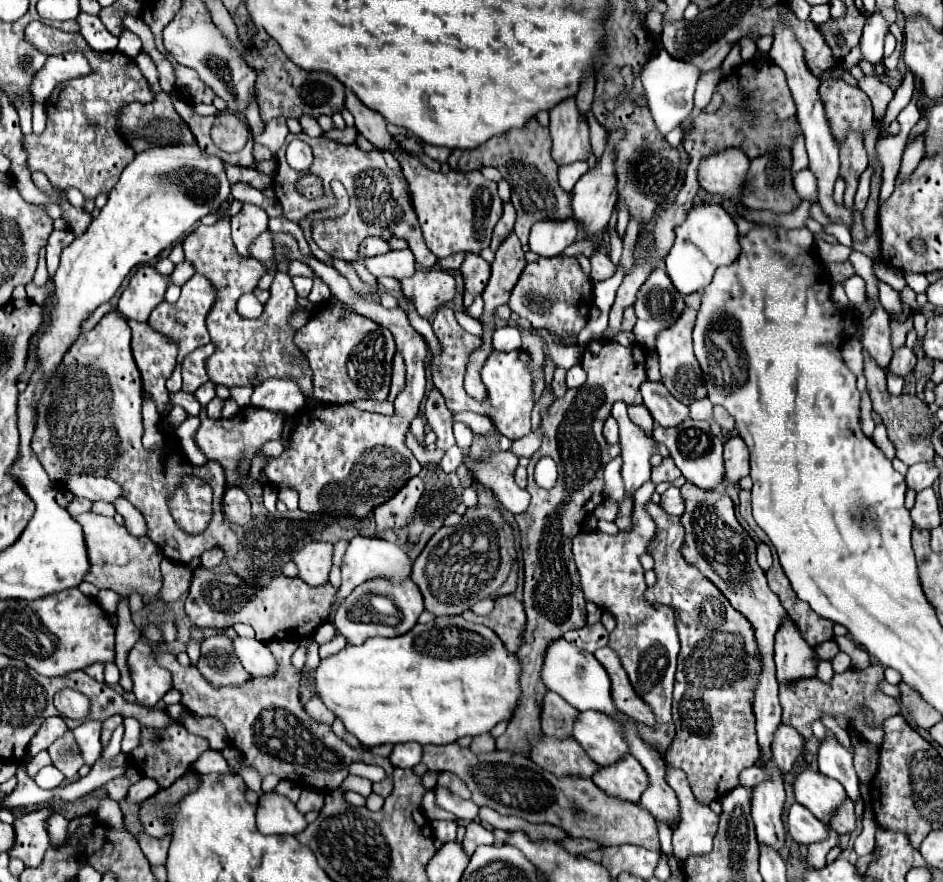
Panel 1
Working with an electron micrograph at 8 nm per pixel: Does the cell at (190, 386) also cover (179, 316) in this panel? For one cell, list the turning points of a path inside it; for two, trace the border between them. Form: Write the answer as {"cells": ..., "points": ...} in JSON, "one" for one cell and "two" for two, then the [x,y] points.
{"cells":"two","points":[[182,390],[181,364],[183,360],[193,350],[210,343]]}

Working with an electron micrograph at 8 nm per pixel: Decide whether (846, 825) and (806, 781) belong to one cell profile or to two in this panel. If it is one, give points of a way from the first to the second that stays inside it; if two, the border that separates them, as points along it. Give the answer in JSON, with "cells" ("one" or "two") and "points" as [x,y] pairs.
{"cells":"two","points":[[829,826],[830,821],[833,819],[834,813],[837,813],[838,809],[843,805],[843,802],[845,802],[845,800],[848,799]]}

